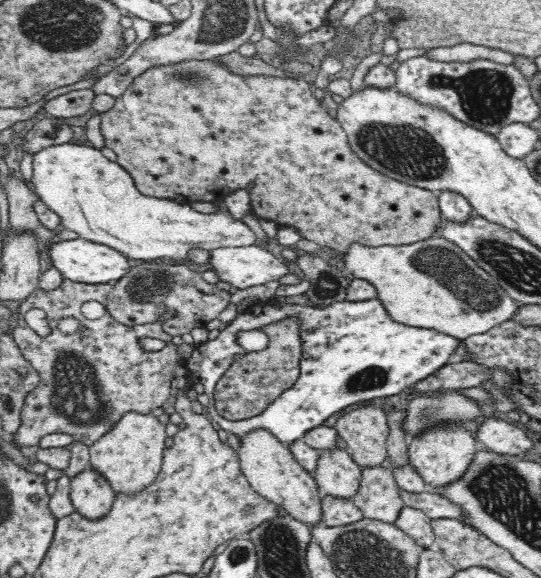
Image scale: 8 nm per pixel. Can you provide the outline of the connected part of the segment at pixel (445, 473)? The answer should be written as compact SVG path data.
M446 421L435 423L433 427L423 428L408 441L408 455L410 463L415 467L417 473L430 488L443 487L448 483L459 479L473 460L473 454L477 452L480 445L473 431L469 430L463 423Z

